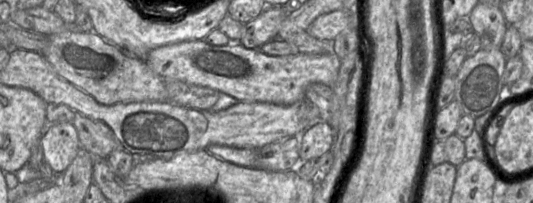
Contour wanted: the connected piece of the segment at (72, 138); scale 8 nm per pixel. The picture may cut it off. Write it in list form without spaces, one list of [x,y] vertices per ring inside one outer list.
[[[73,123],[49,124],[41,136],[44,158],[61,175],[80,150],[77,130]]]

